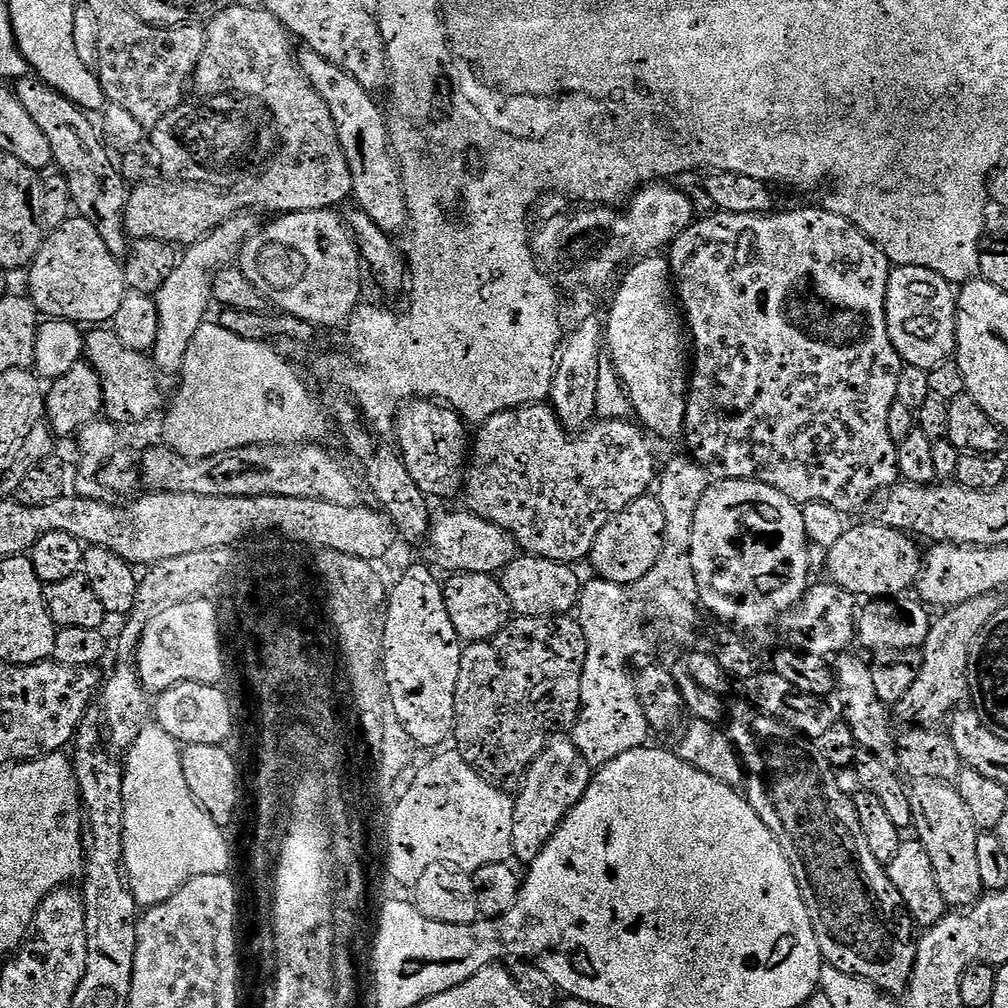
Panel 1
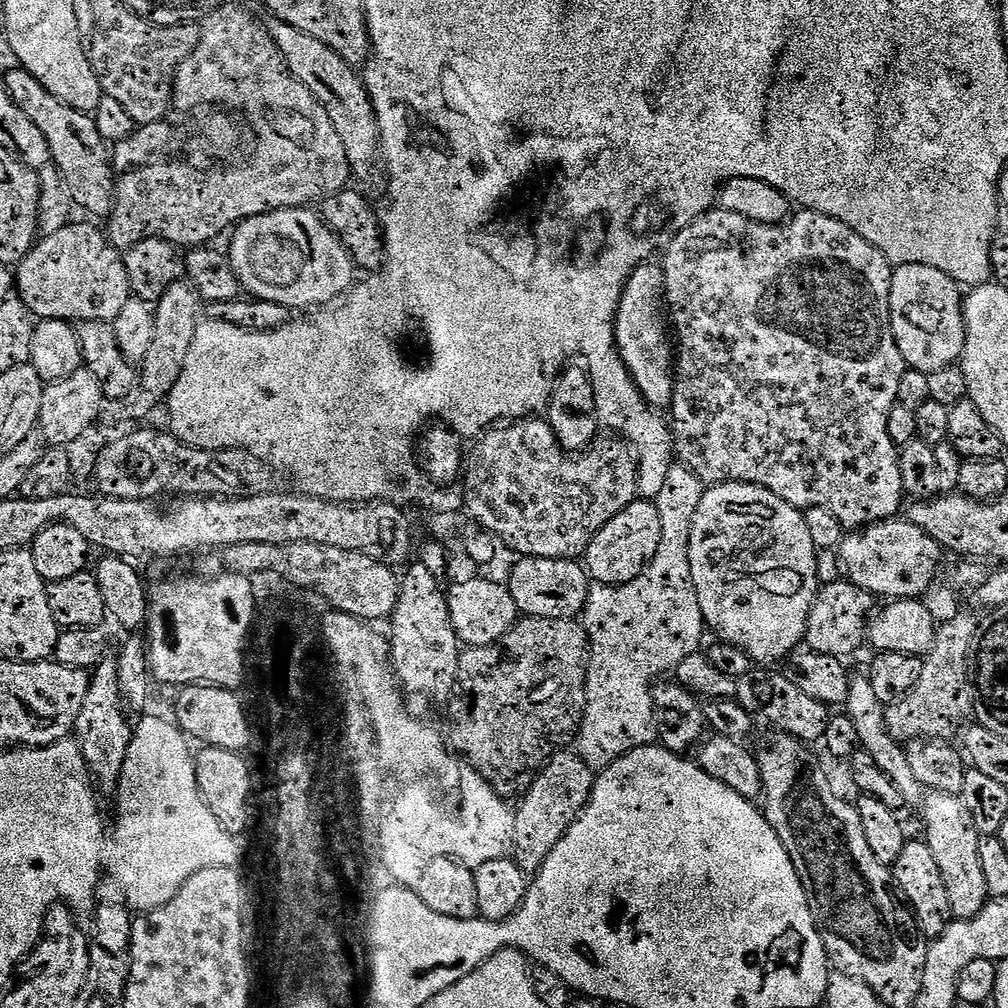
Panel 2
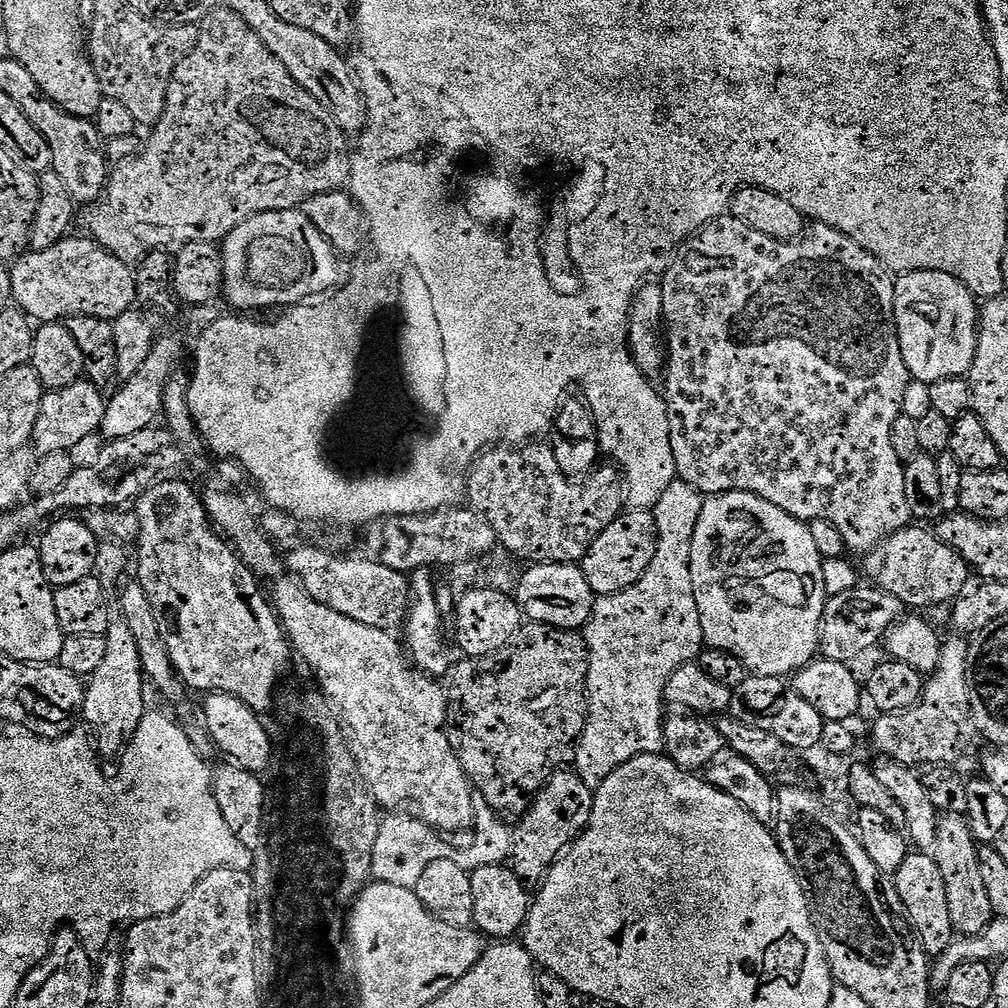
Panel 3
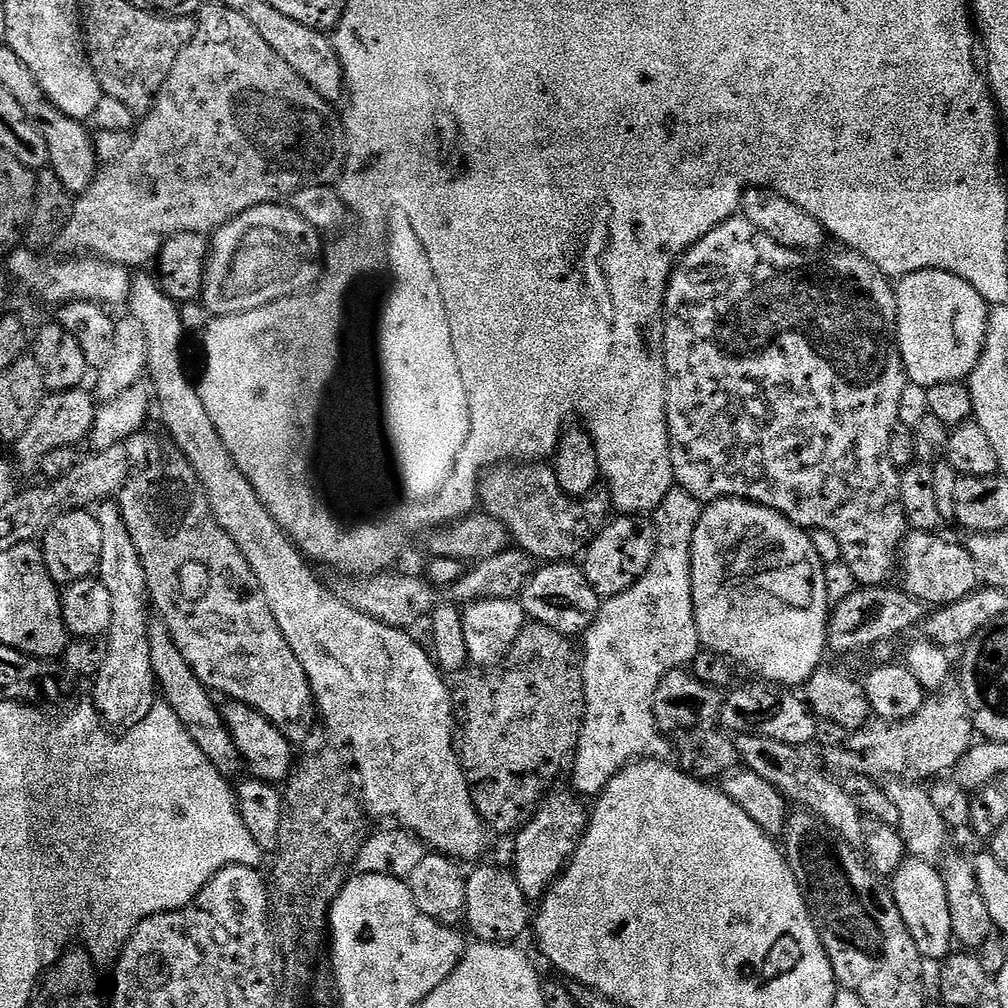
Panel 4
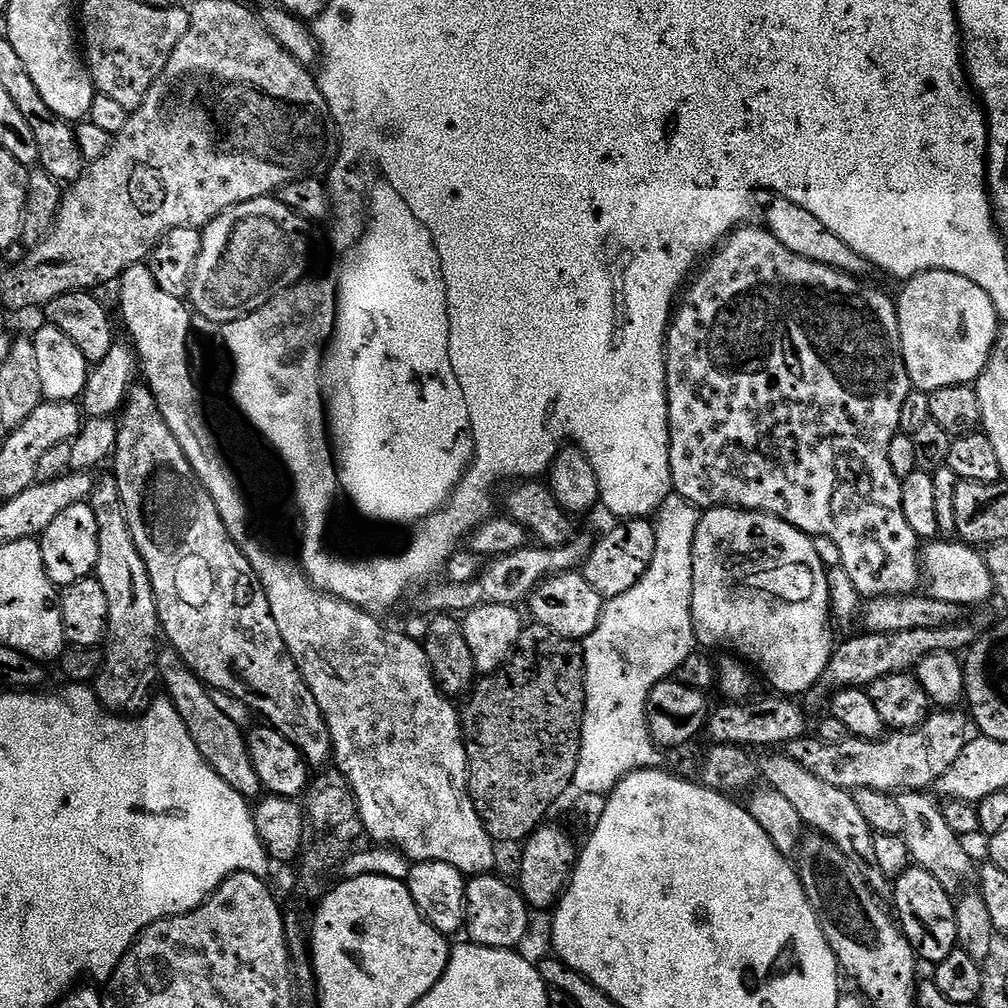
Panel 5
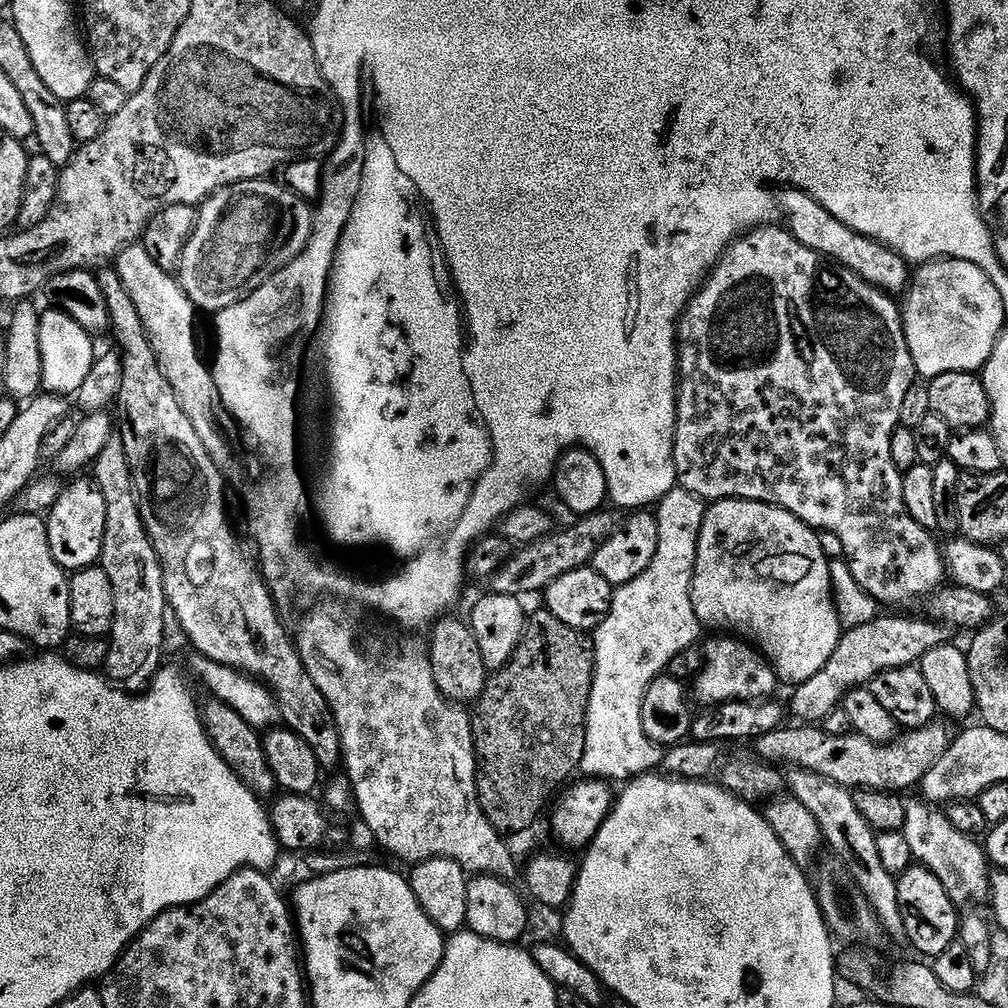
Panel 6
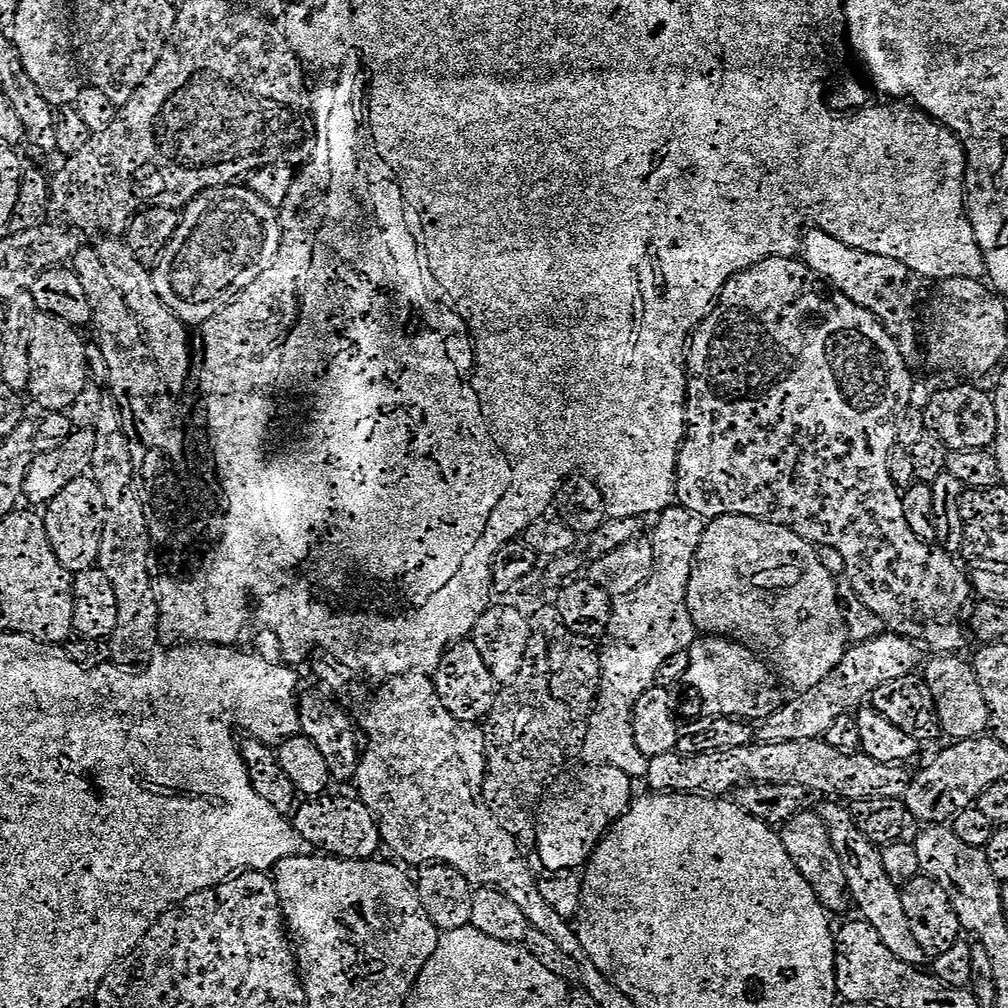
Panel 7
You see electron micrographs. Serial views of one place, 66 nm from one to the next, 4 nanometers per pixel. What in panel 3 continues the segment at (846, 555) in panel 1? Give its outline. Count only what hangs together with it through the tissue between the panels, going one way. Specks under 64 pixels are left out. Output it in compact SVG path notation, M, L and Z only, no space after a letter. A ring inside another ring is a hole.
M918 524L908 525L888 536L887 540L872 548L864 560L864 568L870 578L868 580L884 591L894 594L905 607L912 610L924 610L920 608L930 608L944 603L947 605L955 601L967 589L968 578L972 576L971 569L955 550L942 543L929 527Z

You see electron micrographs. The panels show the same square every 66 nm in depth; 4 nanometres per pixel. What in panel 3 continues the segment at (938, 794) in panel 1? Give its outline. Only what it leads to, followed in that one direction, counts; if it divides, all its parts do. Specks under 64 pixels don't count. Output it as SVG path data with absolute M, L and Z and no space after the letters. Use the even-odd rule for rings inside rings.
M941 815L936 821L934 859L942 870L942 882L946 882L946 902L950 906L950 922L953 933L960 936L980 936L994 919L989 891L982 882L979 866L979 847L963 815Z

